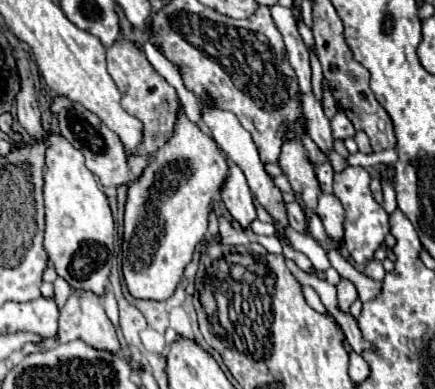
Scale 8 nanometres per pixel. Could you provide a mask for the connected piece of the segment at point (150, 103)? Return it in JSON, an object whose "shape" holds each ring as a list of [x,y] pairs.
{"shape":[[[118,40],[106,50],[106,62],[108,62],[108,74],[116,82],[116,86],[124,92],[124,110],[132,112],[132,116],[140,118],[144,122],[144,148],[140,152],[156,152],[162,148],[174,132],[176,124],[176,112],[180,108],[180,100],[176,90],[152,68],[146,54],[142,50],[136,50],[128,40]]]}

